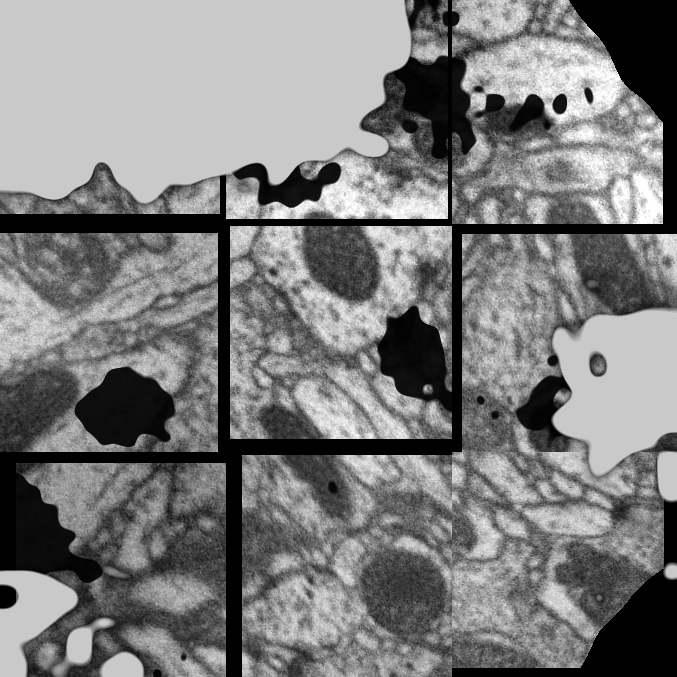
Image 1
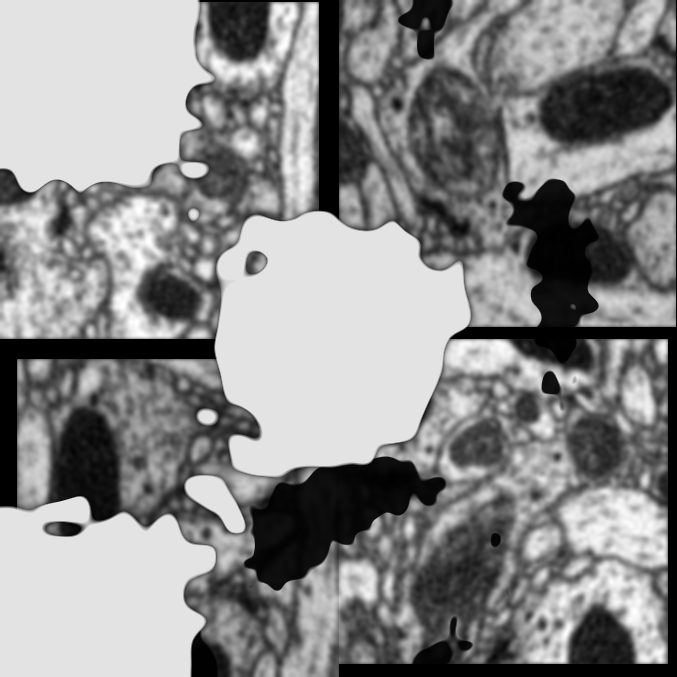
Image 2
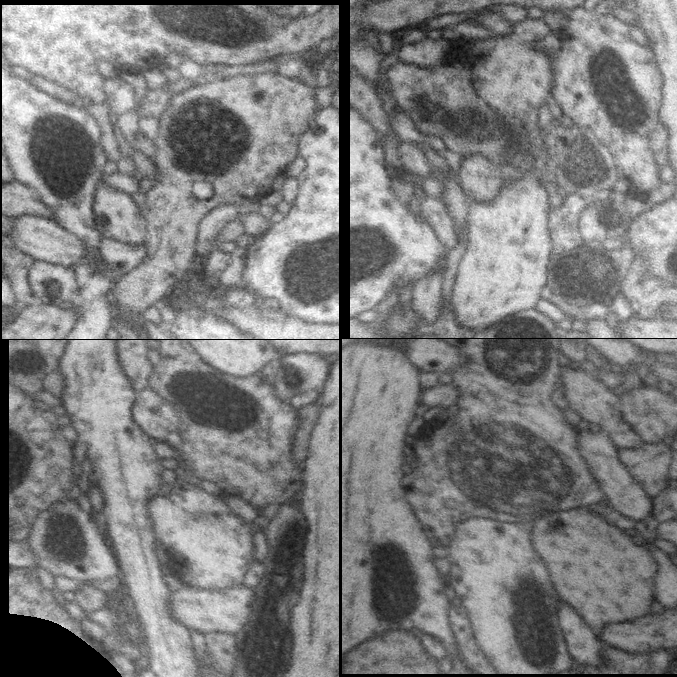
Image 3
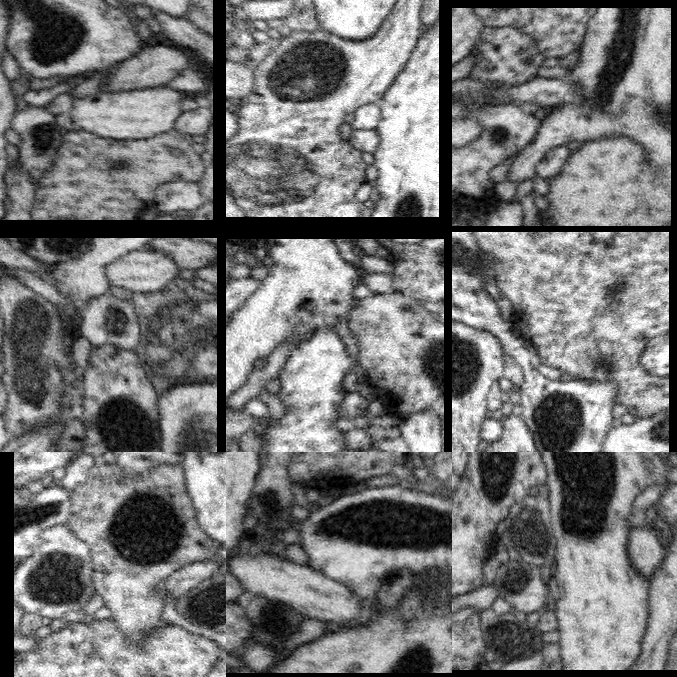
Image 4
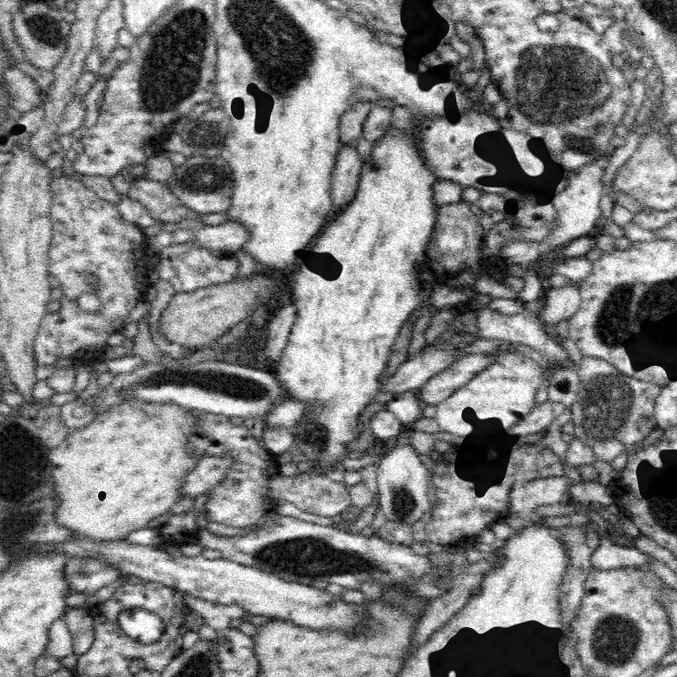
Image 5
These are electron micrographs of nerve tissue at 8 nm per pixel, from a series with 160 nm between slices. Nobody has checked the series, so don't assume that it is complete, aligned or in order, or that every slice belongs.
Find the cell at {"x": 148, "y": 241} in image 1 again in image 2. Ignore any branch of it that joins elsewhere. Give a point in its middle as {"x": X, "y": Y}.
{"x": 313, "y": 53}

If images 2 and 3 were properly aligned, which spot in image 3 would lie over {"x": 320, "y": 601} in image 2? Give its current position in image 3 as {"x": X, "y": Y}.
{"x": 69, "y": 581}

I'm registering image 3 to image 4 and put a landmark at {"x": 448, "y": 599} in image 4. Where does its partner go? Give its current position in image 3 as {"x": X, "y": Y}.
{"x": 120, "y": 557}

